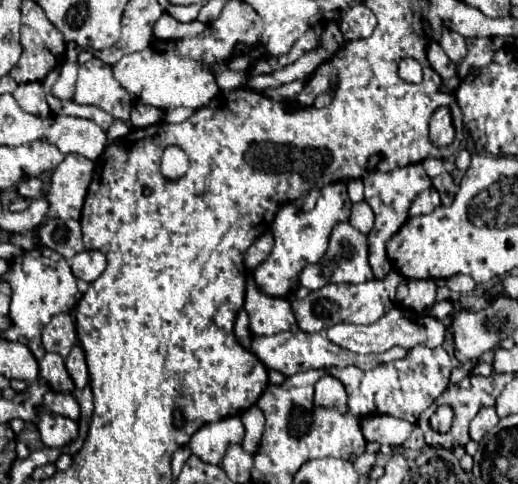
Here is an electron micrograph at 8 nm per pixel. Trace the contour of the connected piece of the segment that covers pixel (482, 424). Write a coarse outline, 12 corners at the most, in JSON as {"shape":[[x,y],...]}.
{"shape":[[492,407],[470,423],[472,441],[480,441],[500,417]]}

